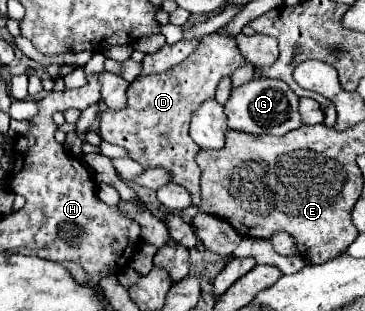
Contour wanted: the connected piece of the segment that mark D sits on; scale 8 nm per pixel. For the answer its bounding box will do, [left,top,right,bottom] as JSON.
[100,32,246,204]

